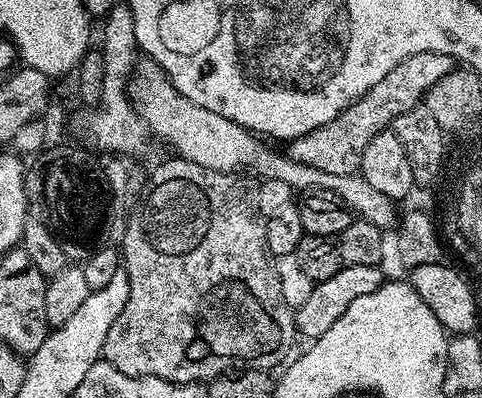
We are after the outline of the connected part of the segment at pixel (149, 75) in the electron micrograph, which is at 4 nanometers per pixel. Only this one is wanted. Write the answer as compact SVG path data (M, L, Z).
M149 57L143 58L137 64L136 73L130 76L128 94L135 111L146 124L149 134L159 135L164 142L178 150L175 152L181 158L187 159L190 163L204 165L204 169L227 173L238 173L241 172L241 167L251 167L258 177L288 181L288 185L295 189L307 187L332 189L332 193L340 193L340 197L344 197L344 201L355 216L383 229L395 226L395 200L374 189L368 181L362 179L361 174L324 173L320 169L312 169L312 165L304 165L300 161L291 159L289 154L282 152L281 155L278 151L269 151L262 144L265 142L253 131L247 131L246 128L228 121L228 117L220 117L220 113L212 113L212 109L204 109L188 97L179 95L176 88L170 84L170 78L165 71Z

